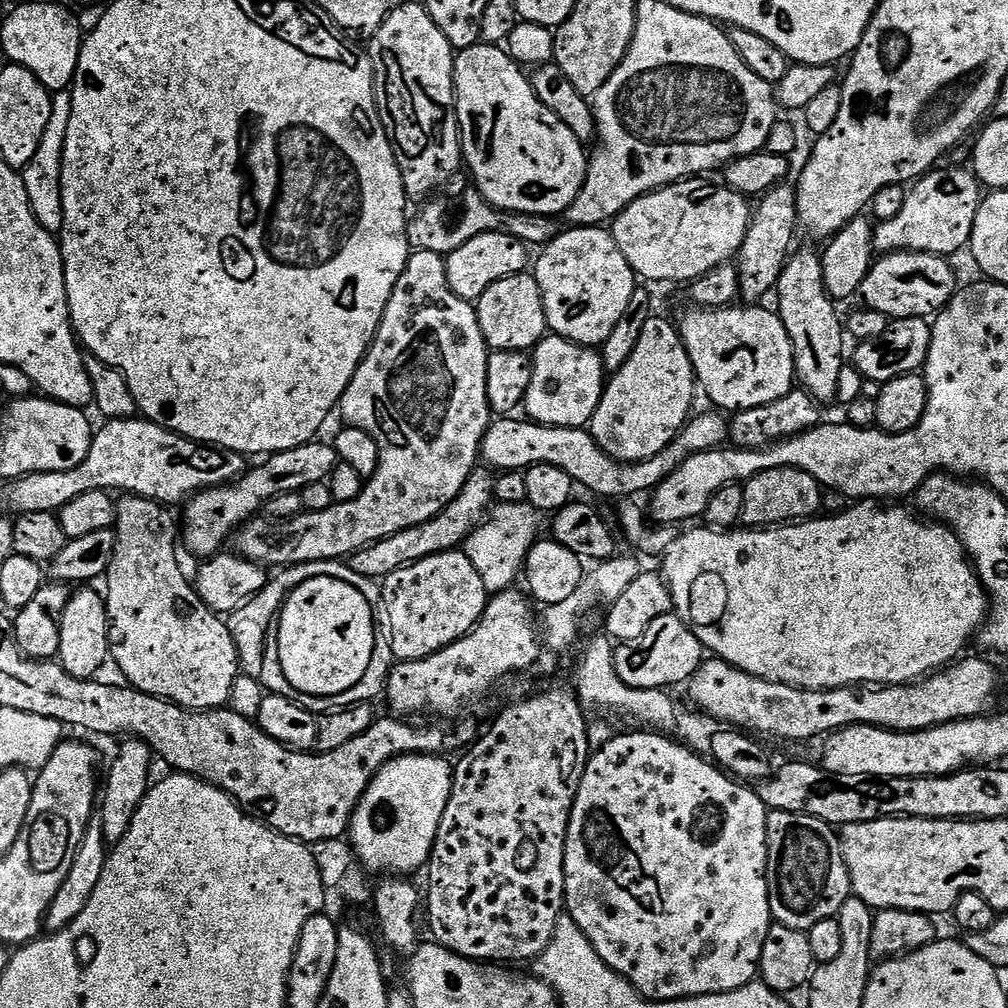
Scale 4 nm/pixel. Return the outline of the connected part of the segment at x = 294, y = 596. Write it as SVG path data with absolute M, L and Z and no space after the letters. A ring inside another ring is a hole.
M309 575L289 594L280 609L278 623L274 628L274 656L276 652L290 687L317 698L337 696L349 692L358 686L358 682L362 682L362 674L370 670L375 641L376 627L370 614L367 595L344 580L335 580L332 576Z

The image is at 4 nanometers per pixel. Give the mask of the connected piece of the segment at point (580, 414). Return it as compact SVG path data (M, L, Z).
M548 334L536 345L532 357L530 388L524 403L527 417L537 424L559 428L589 425L606 383L599 351L595 347L575 344L573 340Z

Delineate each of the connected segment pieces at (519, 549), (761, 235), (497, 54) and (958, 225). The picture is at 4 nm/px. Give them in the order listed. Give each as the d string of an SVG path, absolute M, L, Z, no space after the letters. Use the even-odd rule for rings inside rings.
M527 501L522 503L497 503L493 505L488 516L467 537L462 548L478 570L483 585L490 594L509 591L523 571L524 561L529 550L539 539L541 513Z
M785 182L765 192L759 197L755 205L752 220L748 224L748 233L742 242L738 253L738 267L740 269L739 299L745 305L756 306L761 303L764 295L771 293L780 280L784 265L794 251L792 243L798 233L798 202L796 189L791 183Z
M481 42L456 52L454 82L462 160L466 168L472 171L479 192L502 212L525 212L528 216L549 218L563 214L582 190L589 157L574 130L570 130L570 126L566 126L558 114L542 106L525 69L503 47Z
M937 167L920 177L907 189L908 197L902 202L902 210L890 222L879 222L872 233L872 246L877 253L890 252L929 252L935 256L951 257L955 252L963 252L972 243L974 218L982 199L982 185L976 179L976 173L964 168Z

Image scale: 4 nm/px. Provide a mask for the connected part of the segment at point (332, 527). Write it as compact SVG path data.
M416 250L409 255L406 266L394 286L394 294L390 294L390 302L384 311L380 329L377 330L376 337L373 338L372 344L368 348L368 355L358 366L350 386L346 386L346 390L340 399L338 412L344 415L343 423L349 428L366 430L366 434L370 434L370 438L374 438L374 442L378 442L378 454L380 455L378 470L365 483L362 494L358 494L358 498L354 498L345 504L334 502L330 506L330 510L322 510L321 512L303 511L300 515L295 516L293 520L274 521L267 518L249 520L234 536L234 544L236 540L235 551L243 556L245 560L252 560L255 564L265 566L273 564L273 569L283 570L289 566L309 566L308 564L316 564L319 560L340 560L343 556L345 559L351 557L353 552L359 552L360 549L366 548L370 544L378 543L382 538L390 538L402 530L433 520L447 504L454 502L454 498L458 498L462 486L466 486L470 474L475 472L478 467L478 461L481 459L480 444L484 441L486 430L494 419L494 413L492 407L488 404L488 395L486 394L486 366L488 365L490 349L480 329L475 307L469 301L458 298L458 294L454 294L454 290L450 290L450 282L446 278L444 262L445 257L440 256L437 252Z

